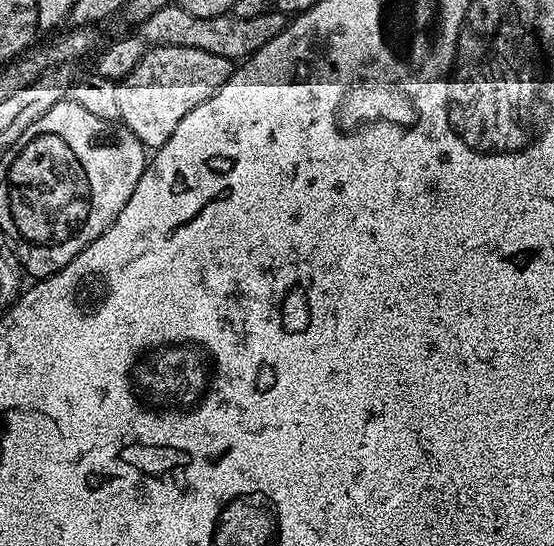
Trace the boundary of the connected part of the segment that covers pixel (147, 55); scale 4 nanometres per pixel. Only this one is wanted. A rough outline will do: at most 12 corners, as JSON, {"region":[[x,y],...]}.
{"region":[[149,47],[117,83],[119,123],[160,148],[232,77],[206,50]]}

